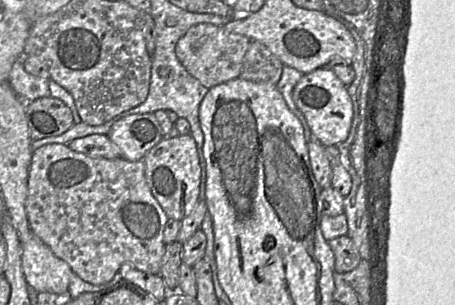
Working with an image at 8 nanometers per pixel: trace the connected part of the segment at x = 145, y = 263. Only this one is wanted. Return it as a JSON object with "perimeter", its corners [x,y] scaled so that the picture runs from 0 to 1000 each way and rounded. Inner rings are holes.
{"perimeter":[[[103,472],[73,495],[59,616],[57,698],[70,764],[99,797],[127,846],[149,862],[158,892],[182,921],[204,934],[237,928],[262,889],[270,862],[286,862],[303,885],[325,898],[349,898],[363,820],[360,751],[371,715],[336,643],[321,597],[316,525],[288,531],[268,515],[253,521],[202,518],[156,492],[145,472]]]}

